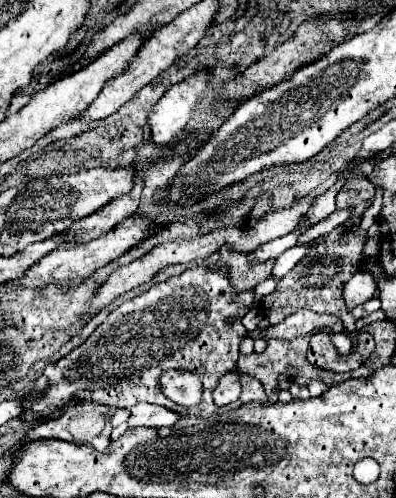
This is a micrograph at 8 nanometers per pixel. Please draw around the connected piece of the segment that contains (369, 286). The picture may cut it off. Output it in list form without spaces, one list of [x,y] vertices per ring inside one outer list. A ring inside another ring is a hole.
[[[359,271],[355,273],[355,277],[351,277],[343,289],[343,299],[347,303],[347,307],[353,307],[353,305],[359,305],[359,303],[365,303],[367,299],[373,297],[377,285],[375,285],[375,279],[371,273],[367,271]]]

